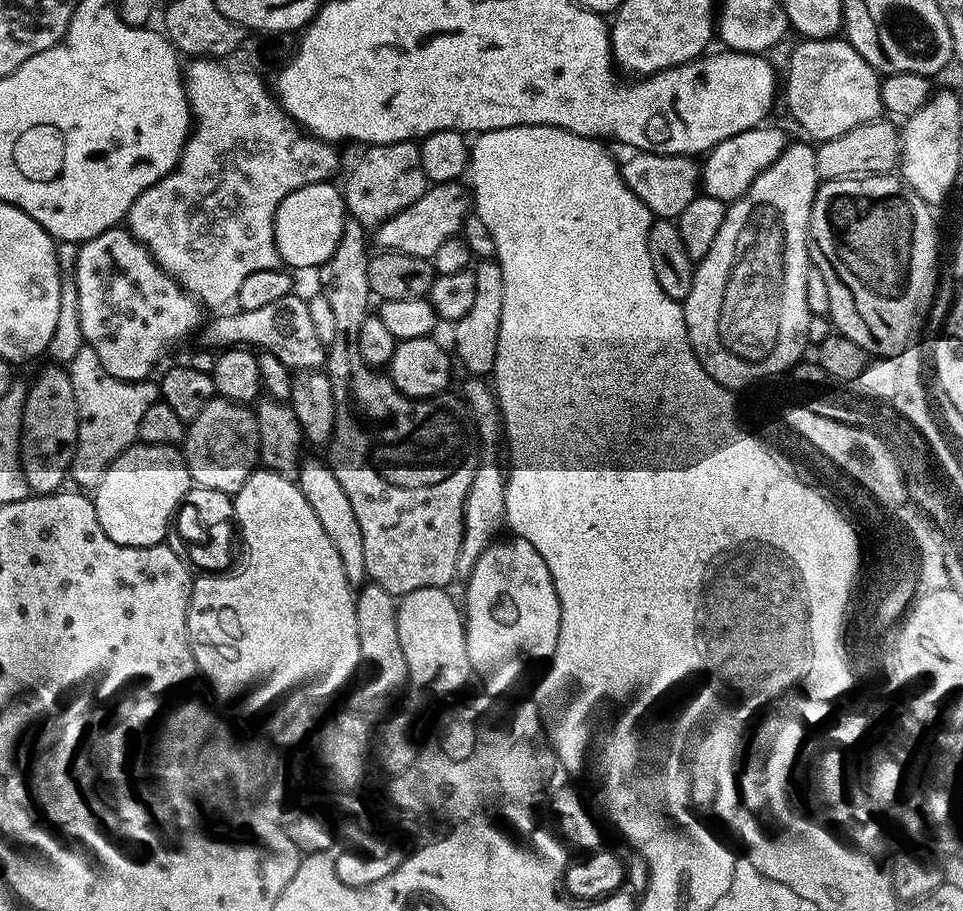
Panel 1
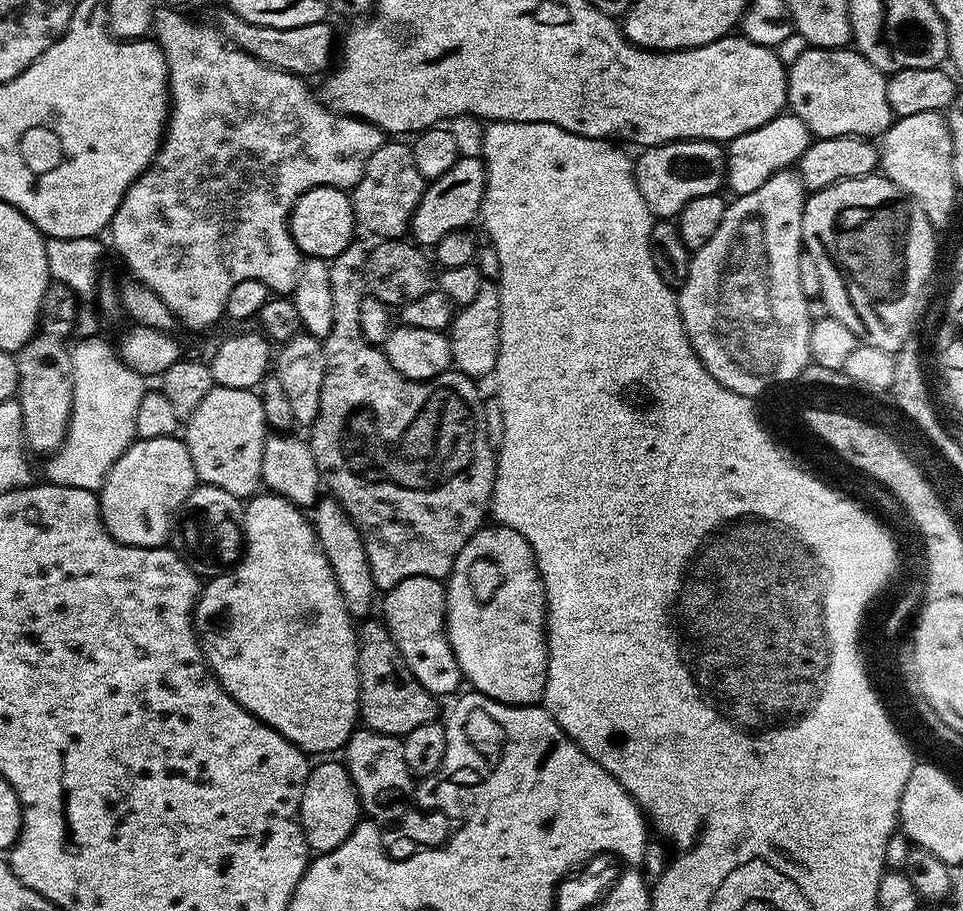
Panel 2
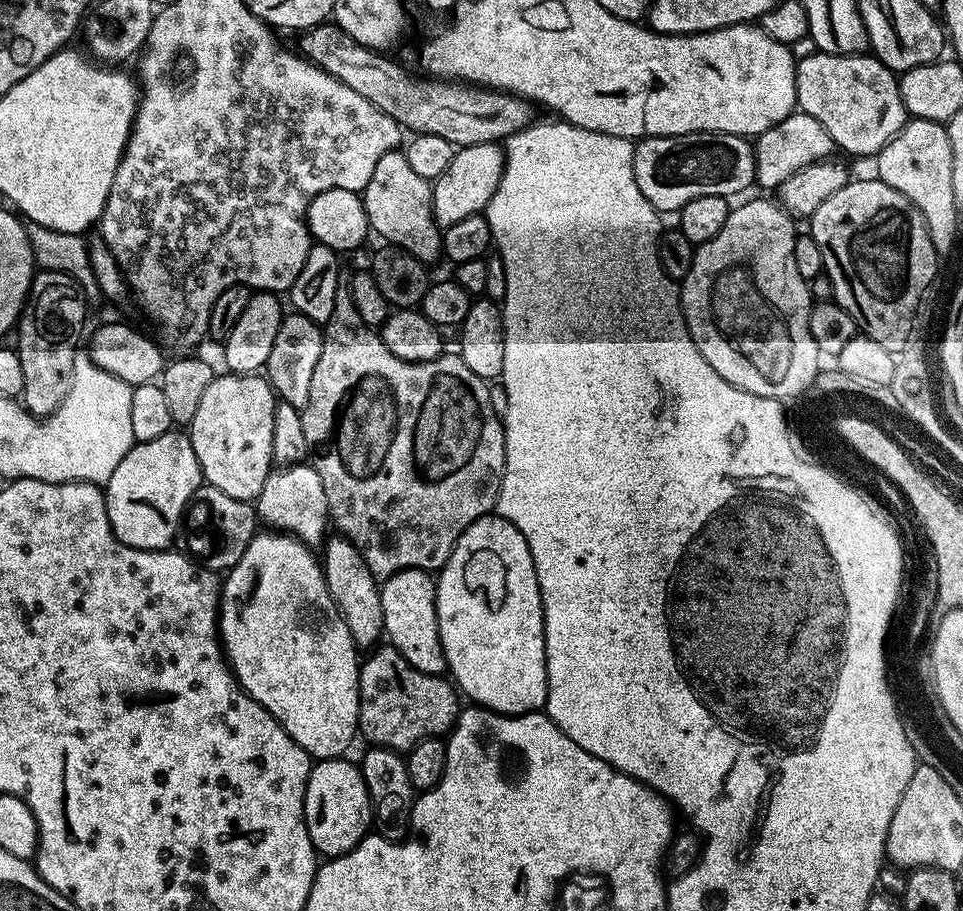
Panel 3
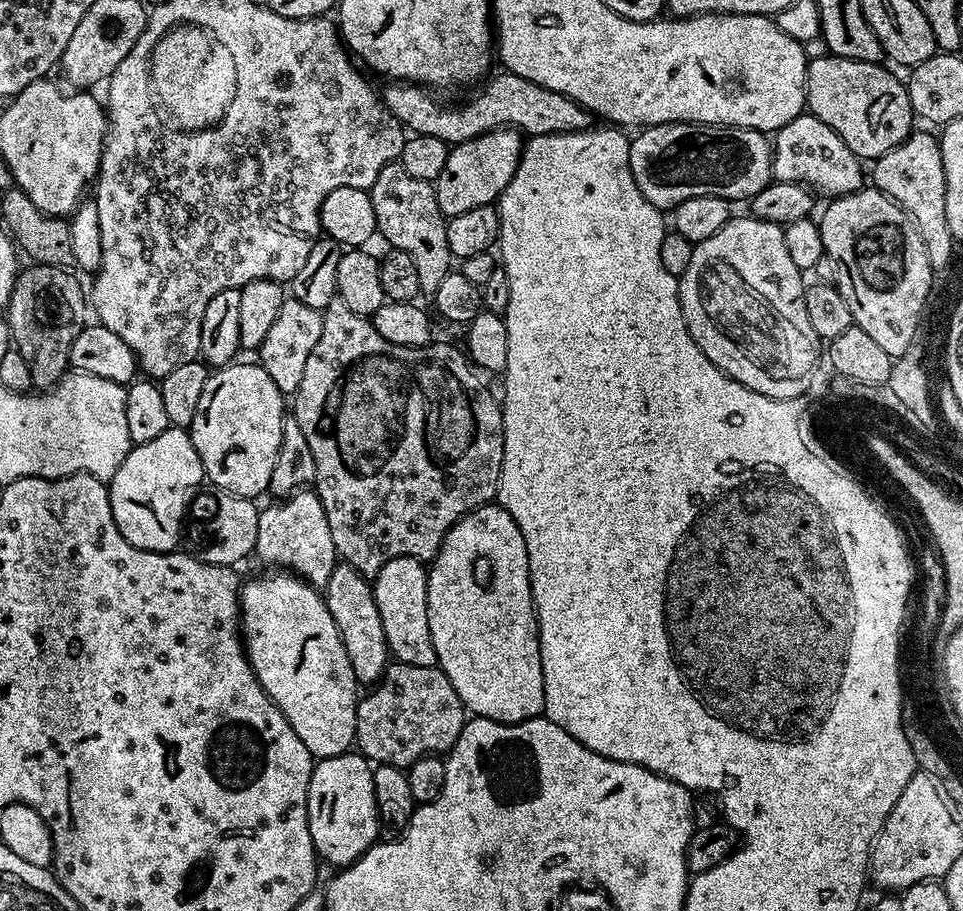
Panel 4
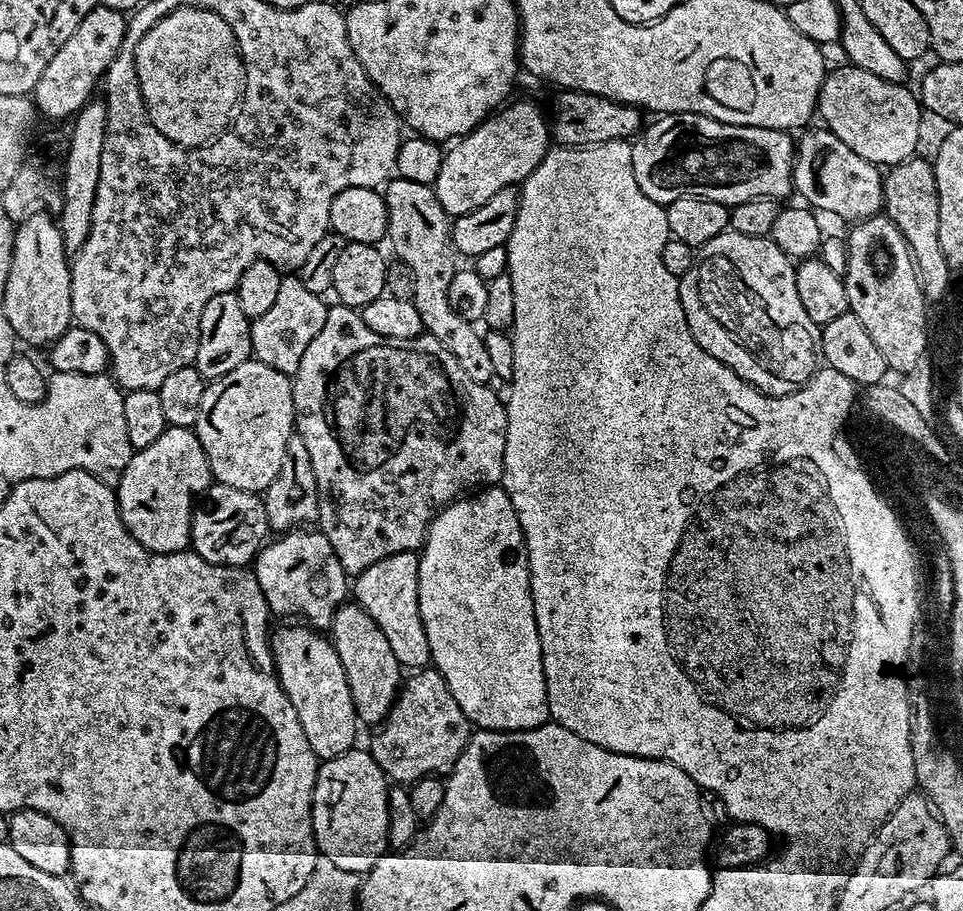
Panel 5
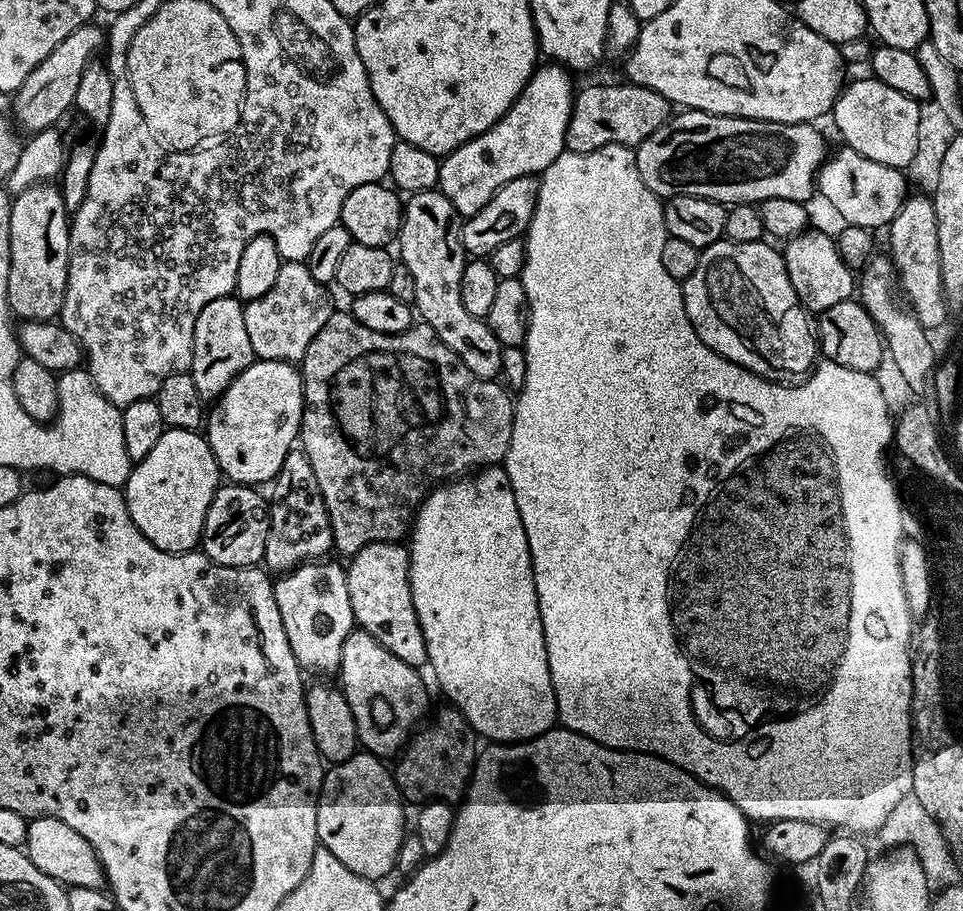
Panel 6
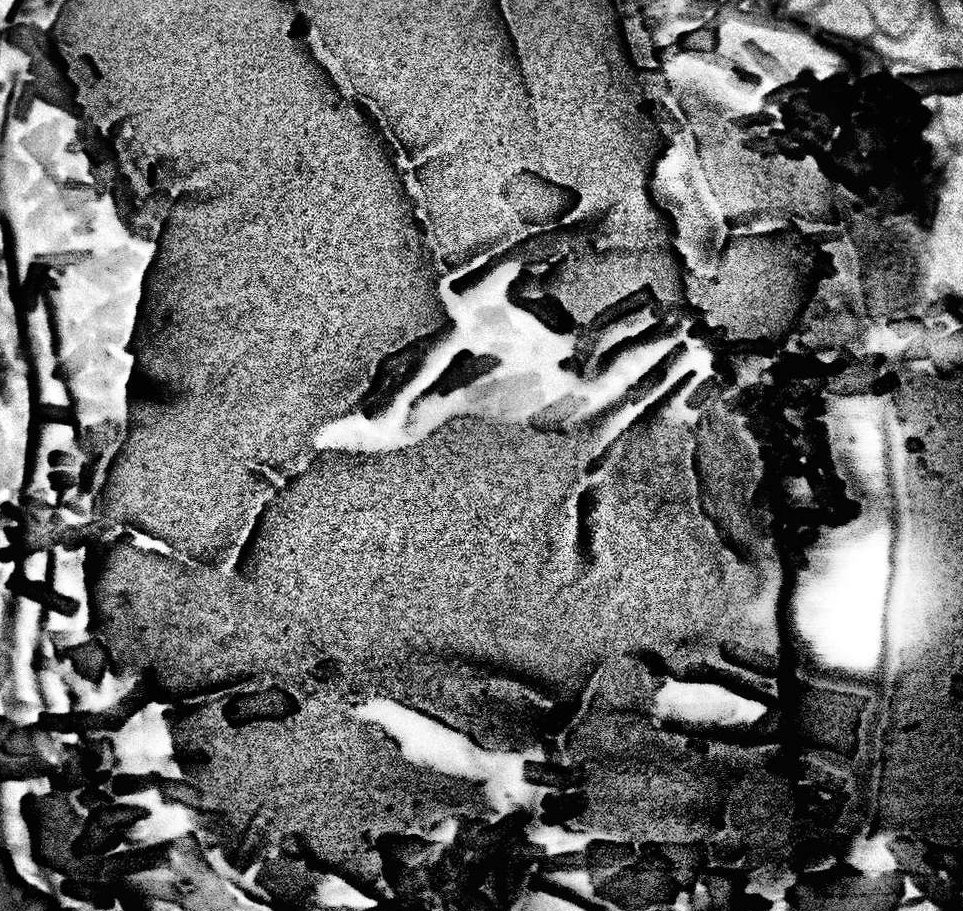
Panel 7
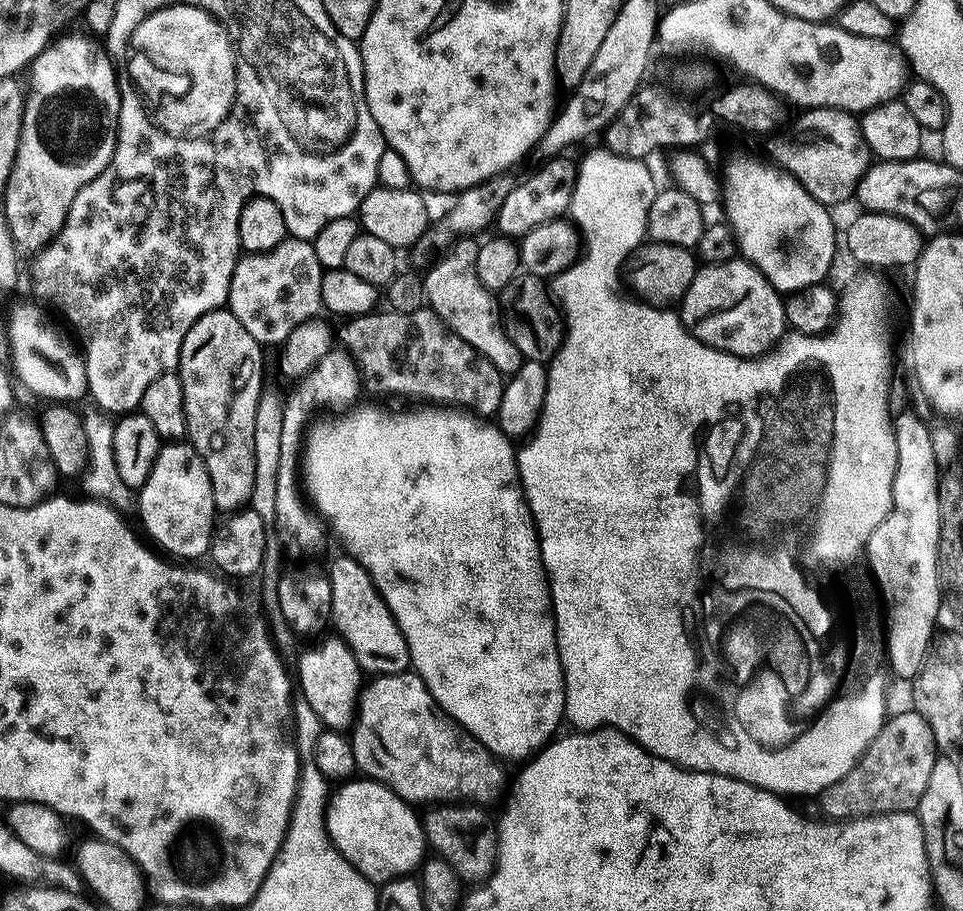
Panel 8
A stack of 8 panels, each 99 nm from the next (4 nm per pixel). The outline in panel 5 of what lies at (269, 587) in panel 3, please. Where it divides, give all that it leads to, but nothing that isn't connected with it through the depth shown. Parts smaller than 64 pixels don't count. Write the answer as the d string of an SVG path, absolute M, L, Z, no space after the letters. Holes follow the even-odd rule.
M288 622L285 628L271 633L272 657L280 684L286 690L290 703L302 722L306 742L321 761L333 760L343 752L353 751L358 721L354 702L350 698L350 682L342 670L342 658L327 635L300 622Z

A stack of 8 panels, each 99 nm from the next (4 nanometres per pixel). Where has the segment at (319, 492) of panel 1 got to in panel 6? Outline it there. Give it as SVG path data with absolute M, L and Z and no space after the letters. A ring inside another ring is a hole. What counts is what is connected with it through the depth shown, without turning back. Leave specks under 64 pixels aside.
M354 630L344 639L338 687L350 706L350 714L354 714L356 739L363 751L389 758L403 749L410 729L428 704L428 692L420 681L420 675L417 669L402 662L402 658L394 658L394 654L370 638L370 634Z

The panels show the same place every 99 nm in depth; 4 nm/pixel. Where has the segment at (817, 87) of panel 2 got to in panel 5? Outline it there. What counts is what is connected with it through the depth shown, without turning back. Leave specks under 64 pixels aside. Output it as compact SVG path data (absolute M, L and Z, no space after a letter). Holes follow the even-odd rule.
M851 66L836 68L824 77L820 88L818 116L823 123L854 154L862 154L866 162L877 166L901 164L917 155L916 147L920 144L920 112L922 105L917 93L904 84L886 82L862 70Z

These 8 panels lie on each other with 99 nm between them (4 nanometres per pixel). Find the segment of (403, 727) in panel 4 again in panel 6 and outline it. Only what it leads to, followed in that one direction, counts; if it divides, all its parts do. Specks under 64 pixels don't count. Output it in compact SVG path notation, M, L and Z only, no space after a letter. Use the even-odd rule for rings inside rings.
M454 706L440 708L425 728L417 727L409 735L394 764L396 789L405 801L427 802L446 800L456 802L463 797L472 775L472 765L478 755L477 733L468 725L468 720Z

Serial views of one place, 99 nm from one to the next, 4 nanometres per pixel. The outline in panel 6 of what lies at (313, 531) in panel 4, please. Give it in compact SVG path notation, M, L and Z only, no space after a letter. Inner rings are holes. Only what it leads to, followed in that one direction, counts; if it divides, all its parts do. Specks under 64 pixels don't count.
M321 558L307 564L299 564L291 572L283 573L273 583L274 602L278 606L278 614L282 614L282 630L286 630L286 638L290 642L290 650L299 662L301 669L308 672L332 672L340 667L342 658L342 642L354 631L356 619L350 606L350 590L348 574L343 563L335 564L332 558Z

